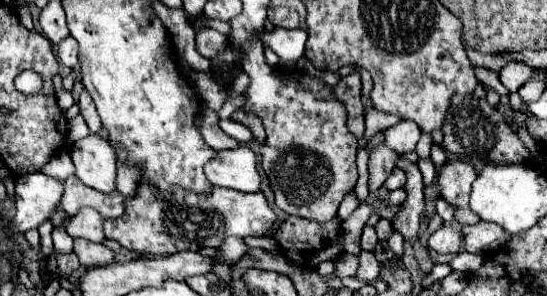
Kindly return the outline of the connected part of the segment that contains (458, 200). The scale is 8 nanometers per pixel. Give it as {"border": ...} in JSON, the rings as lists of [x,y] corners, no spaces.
{"border":[[[457,158],[457,160],[447,160],[439,172],[437,172],[437,186],[441,192],[441,198],[445,198],[449,204],[457,208],[455,216],[459,224],[477,224],[481,218],[469,210],[469,194],[471,194],[471,184],[475,180],[477,172],[475,168]]]}

